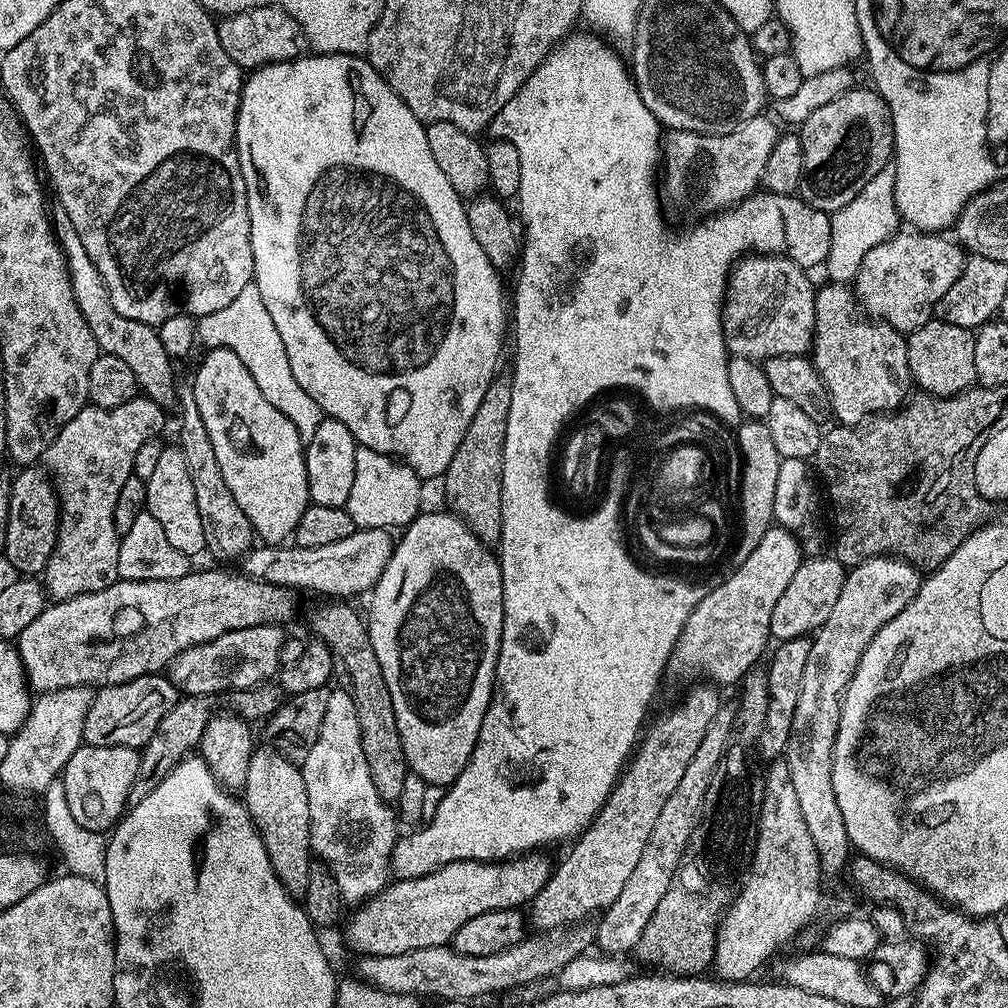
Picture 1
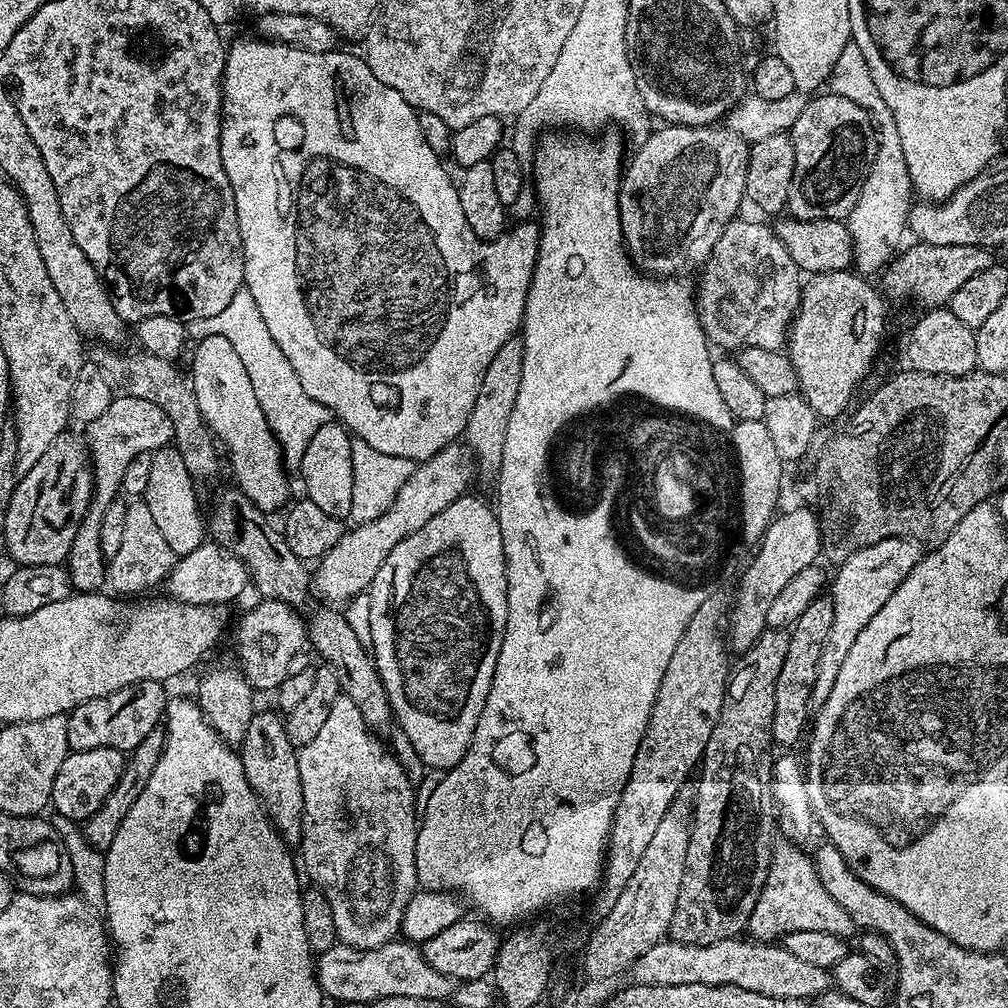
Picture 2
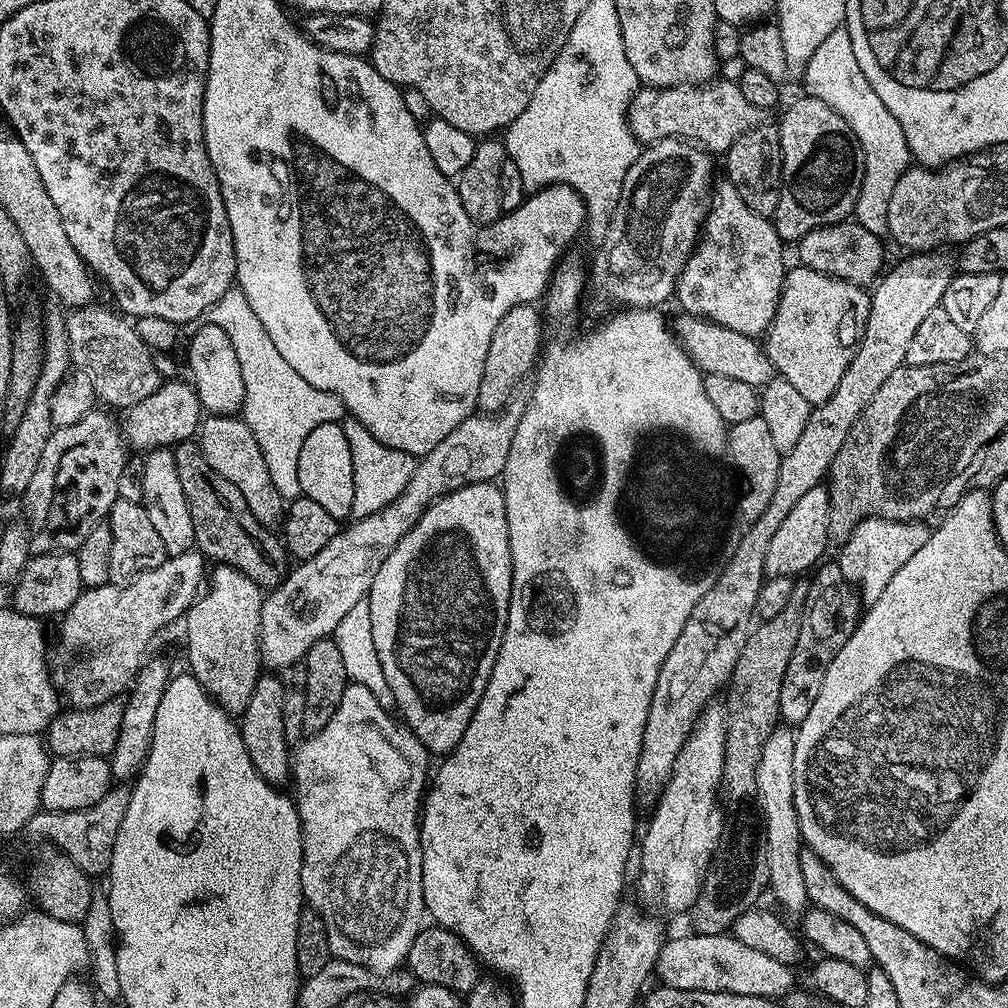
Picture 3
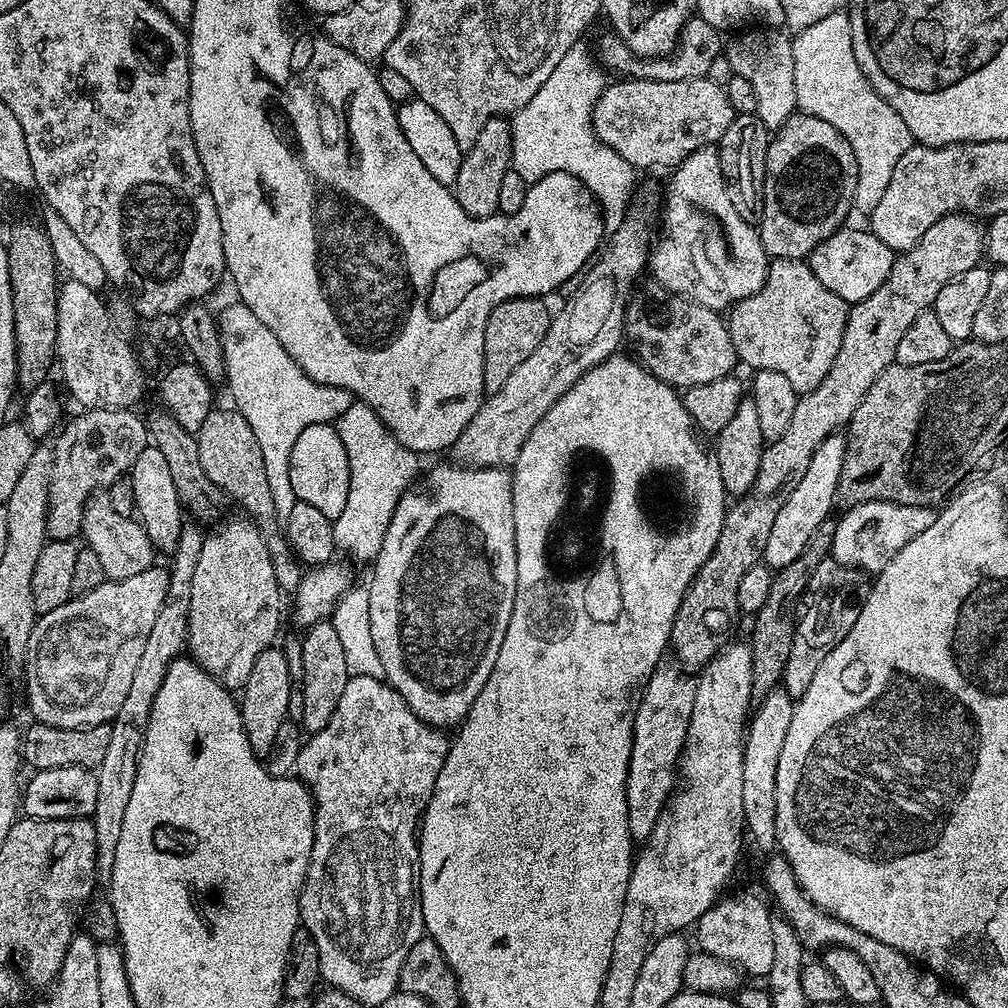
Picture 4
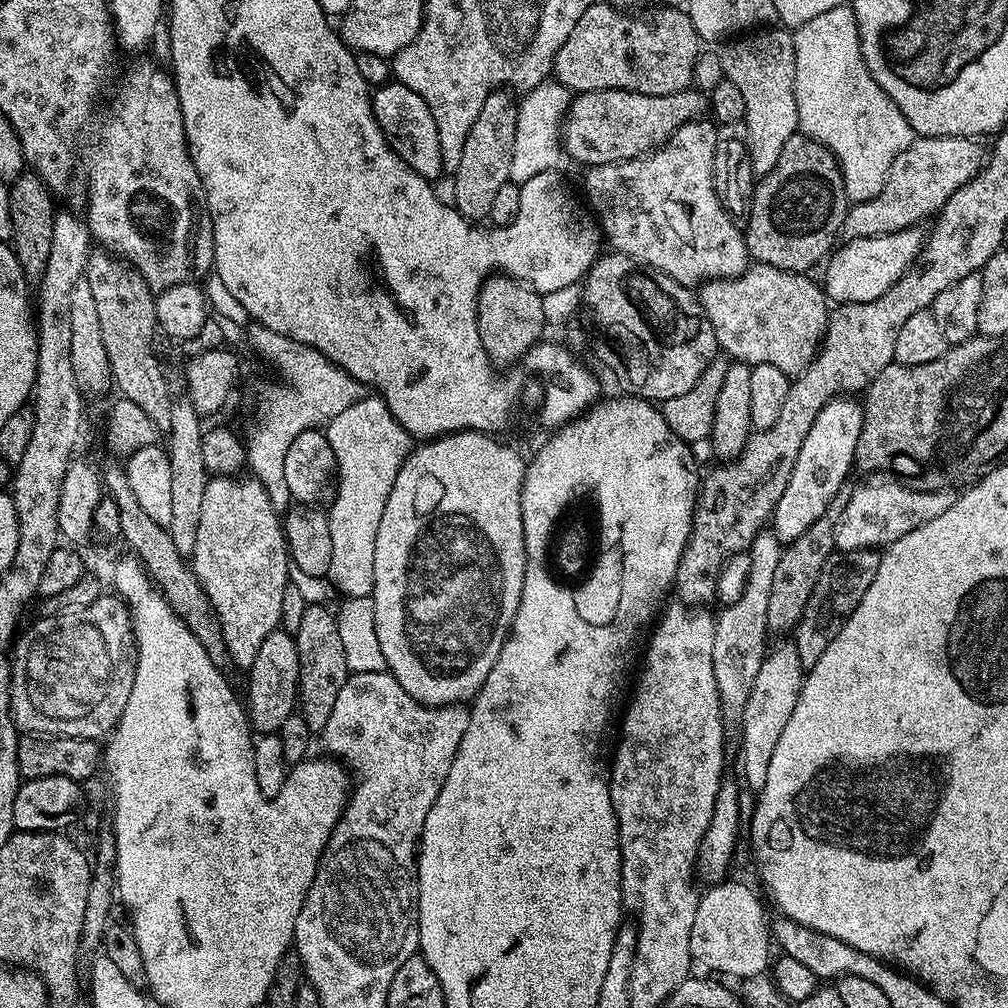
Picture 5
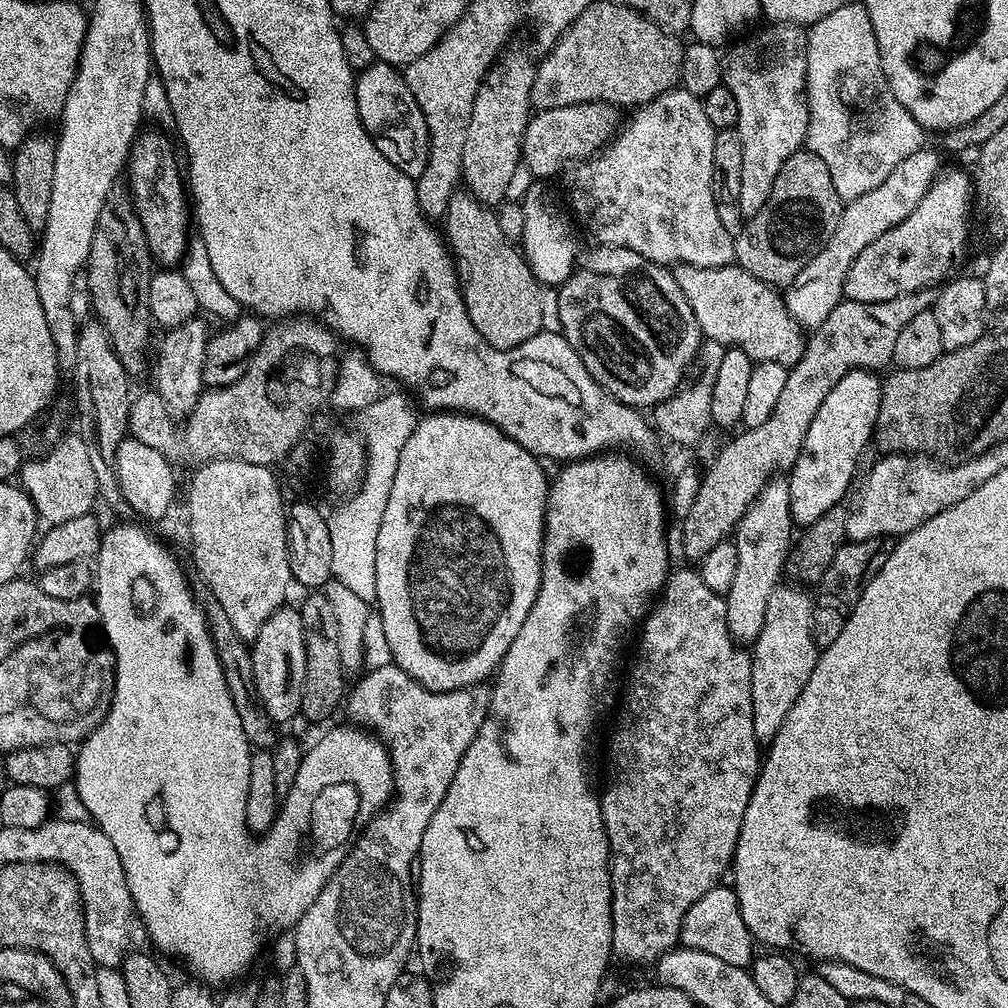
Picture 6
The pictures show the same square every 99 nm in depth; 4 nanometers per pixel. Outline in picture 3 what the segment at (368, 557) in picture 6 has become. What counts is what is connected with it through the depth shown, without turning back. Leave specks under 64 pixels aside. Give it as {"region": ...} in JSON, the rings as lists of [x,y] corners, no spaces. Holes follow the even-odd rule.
{"region":[[[355,418],[343,421],[346,443],[350,445],[350,454],[354,458],[354,506],[352,516],[362,520],[372,514],[378,514],[390,502],[394,502],[406,490],[410,478],[414,474],[417,457],[406,454],[402,450],[394,450],[394,446],[386,446],[378,440]]]}

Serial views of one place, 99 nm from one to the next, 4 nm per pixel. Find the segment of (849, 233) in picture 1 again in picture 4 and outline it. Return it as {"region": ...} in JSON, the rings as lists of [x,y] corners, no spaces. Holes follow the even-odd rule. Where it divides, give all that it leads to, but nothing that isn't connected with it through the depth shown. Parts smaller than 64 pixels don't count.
{"region":[[[841,10],[834,14],[826,14],[822,22],[814,22],[806,30],[795,33],[792,40],[794,54],[794,90],[796,91],[796,106],[799,111],[811,116],[822,116],[846,142],[850,142],[850,150],[854,150],[854,158],[858,162],[858,186],[854,186],[854,208],[858,213],[871,214],[874,206],[878,206],[882,193],[894,174],[894,166],[898,166],[898,158],[913,147],[914,141],[906,122],[898,118],[894,106],[890,106],[877,94],[874,86],[862,74],[858,66],[858,58],[854,58],[852,49],[852,27],[847,11]]]}

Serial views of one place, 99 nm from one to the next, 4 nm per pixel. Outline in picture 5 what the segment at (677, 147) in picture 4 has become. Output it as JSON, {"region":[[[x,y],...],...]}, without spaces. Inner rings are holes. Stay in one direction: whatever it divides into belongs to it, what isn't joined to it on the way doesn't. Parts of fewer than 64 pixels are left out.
{"region":[[[624,89],[582,92],[568,105],[568,114],[564,117],[564,151],[583,166],[639,160],[641,156],[665,144],[683,124],[701,119],[709,108],[705,93],[699,90],[665,94],[662,97]]]}

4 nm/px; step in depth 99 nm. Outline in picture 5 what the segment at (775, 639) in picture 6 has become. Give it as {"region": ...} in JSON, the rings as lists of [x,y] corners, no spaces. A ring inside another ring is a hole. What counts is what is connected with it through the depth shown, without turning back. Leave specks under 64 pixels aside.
{"region":[[[795,643],[769,647],[758,670],[758,678],[754,678],[750,698],[738,716],[741,720],[740,764],[745,780],[754,792],[759,792],[765,785],[774,746],[778,746],[778,738],[782,738],[782,730],[786,730],[786,722],[790,722],[794,706],[798,706],[798,694],[804,689],[805,675],[806,669],[798,658]]]}

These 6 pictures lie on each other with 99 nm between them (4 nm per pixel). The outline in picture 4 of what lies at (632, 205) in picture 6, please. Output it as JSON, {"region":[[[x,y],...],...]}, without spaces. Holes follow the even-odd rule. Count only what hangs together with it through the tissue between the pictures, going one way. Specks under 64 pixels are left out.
{"region":[[[715,147],[700,148],[690,154],[682,163],[675,165],[672,174],[672,189],[668,196],[666,192],[662,204],[664,237],[661,240],[659,237],[658,243],[651,249],[650,272],[656,275],[653,276],[655,283],[670,290],[674,296],[685,296],[687,300],[723,313],[762,290],[768,277],[769,254],[762,246],[759,231],[744,220],[738,210],[734,210],[734,202],[730,202],[726,190],[720,154]]]}

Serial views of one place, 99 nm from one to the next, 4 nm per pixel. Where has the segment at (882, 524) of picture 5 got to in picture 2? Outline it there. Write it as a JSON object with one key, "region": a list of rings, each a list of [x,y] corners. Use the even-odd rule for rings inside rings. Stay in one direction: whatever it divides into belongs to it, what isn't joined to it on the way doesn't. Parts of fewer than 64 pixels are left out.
{"region":[[[895,536],[882,542],[868,544],[862,550],[850,554],[843,564],[835,569],[836,577],[830,580],[830,599],[834,606],[834,622],[830,626],[830,634],[826,634],[826,642],[822,646],[822,654],[818,658],[812,704],[819,706],[826,702],[830,690],[834,690],[834,678],[838,678],[838,670],[842,670],[842,662],[846,662],[846,654],[850,654],[850,646],[854,646],[854,638],[866,630],[866,622],[890,602],[890,594],[898,590],[898,586],[908,577],[910,570],[918,566],[922,558],[922,545],[917,540]]]}

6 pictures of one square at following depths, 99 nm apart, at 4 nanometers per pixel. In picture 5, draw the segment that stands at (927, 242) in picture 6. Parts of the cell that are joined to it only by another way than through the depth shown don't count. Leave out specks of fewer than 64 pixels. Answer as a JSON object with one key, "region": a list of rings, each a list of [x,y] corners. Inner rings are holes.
{"region":[[[919,227],[903,228],[885,236],[859,236],[853,240],[845,239],[844,245],[841,243],[826,260],[828,269],[824,272],[822,287],[827,299],[842,305],[874,302],[874,298],[882,298],[882,294],[886,294],[886,290],[890,290],[890,286],[894,286],[894,282],[902,278],[902,274],[919,256],[926,239],[925,233],[920,231]]]}

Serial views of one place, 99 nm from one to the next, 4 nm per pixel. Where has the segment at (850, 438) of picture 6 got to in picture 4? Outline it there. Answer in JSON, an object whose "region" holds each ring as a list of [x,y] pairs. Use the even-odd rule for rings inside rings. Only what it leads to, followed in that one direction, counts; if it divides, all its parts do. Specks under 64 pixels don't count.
{"region":[[[833,434],[814,450],[814,458],[810,458],[810,466],[806,466],[806,474],[802,474],[802,482],[790,490],[790,498],[782,502],[782,510],[774,517],[774,527],[770,529],[770,542],[766,542],[766,550],[762,557],[763,563],[773,570],[779,570],[790,566],[802,550],[814,538],[814,530],[822,526],[824,520],[833,514],[832,508],[836,504],[836,491],[838,490],[838,478],[842,474],[842,458],[844,457],[845,437]]]}

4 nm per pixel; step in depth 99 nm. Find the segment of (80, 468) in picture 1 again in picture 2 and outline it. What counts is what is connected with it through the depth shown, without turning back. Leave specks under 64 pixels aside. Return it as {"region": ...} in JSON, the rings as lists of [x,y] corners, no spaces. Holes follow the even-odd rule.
{"region":[[[117,395],[86,426],[86,447],[92,469],[92,505],[89,506],[84,521],[78,526],[78,534],[74,534],[74,544],[70,546],[70,554],[66,561],[68,577],[77,593],[95,592],[106,584],[106,561],[102,554],[102,542],[98,542],[98,526],[102,524],[102,514],[106,514],[106,506],[117,499],[121,491],[122,474],[126,474],[126,466],[134,462],[134,458],[143,452],[153,453],[158,446],[173,443],[172,423],[161,408],[154,402],[146,402],[146,398]]]}

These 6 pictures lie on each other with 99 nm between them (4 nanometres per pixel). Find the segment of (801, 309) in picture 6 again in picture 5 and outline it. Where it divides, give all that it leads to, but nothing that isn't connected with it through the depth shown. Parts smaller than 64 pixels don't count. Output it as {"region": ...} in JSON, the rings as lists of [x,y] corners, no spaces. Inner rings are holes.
{"region":[[[921,136],[913,139],[912,144],[906,146],[906,150],[898,154],[898,158],[894,158],[894,166],[890,166],[890,174],[886,174],[886,186],[882,186],[882,194],[870,198],[870,202],[849,207],[844,219],[843,235],[849,240],[859,236],[885,236],[903,228],[915,228],[921,223],[919,220],[924,220],[927,216],[928,219],[935,217],[940,207],[950,198],[950,194],[966,186],[966,182],[975,178],[984,167],[985,149],[980,149],[976,144],[979,143],[975,139],[966,136]]]}

